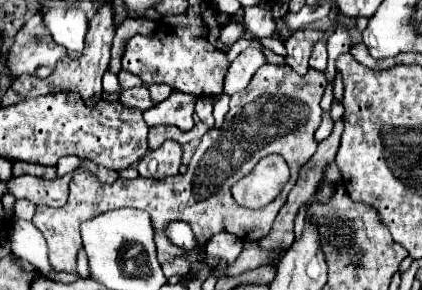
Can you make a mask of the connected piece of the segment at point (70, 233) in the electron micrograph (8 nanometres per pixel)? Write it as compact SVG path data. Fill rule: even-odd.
M263 65L255 73L249 87L231 97L231 105L229 105L223 125L203 135L201 145L191 157L191 163L187 165L185 175L175 175L161 181L153 181L145 177L117 179L115 183L105 185L95 175L83 169L73 171L69 201L59 209L37 205L37 211L31 219L33 225L43 233L47 241L51 269L61 271L61 273L75 273L75 267L77 267L75 259L77 259L77 251L81 249L79 225L87 219L93 219L105 213L107 209L119 209L119 207L135 207L151 215L155 245L157 245L157 259L161 263L167 259L173 259L175 255L181 255L181 251L165 237L165 231L163 231L165 225L173 219L191 223L199 241L199 249L187 255L193 263L191 267L193 271L209 271L209 267L203 263L197 263L195 257L197 253L203 251L205 243L215 233L229 231L241 241L263 239L269 233L289 191L293 189L301 165L317 151L319 143L315 141L313 133L321 125L323 111L319 107L319 101L325 93L325 87L327 87L327 79L321 71L309 69L309 73L301 77L289 65ZM269 153L279 153L287 161L291 169L291 181L283 187L277 199L273 199L261 211L253 211L253 209L237 205L231 197L233 183L245 177L251 171L251 165L255 165L261 157Z

